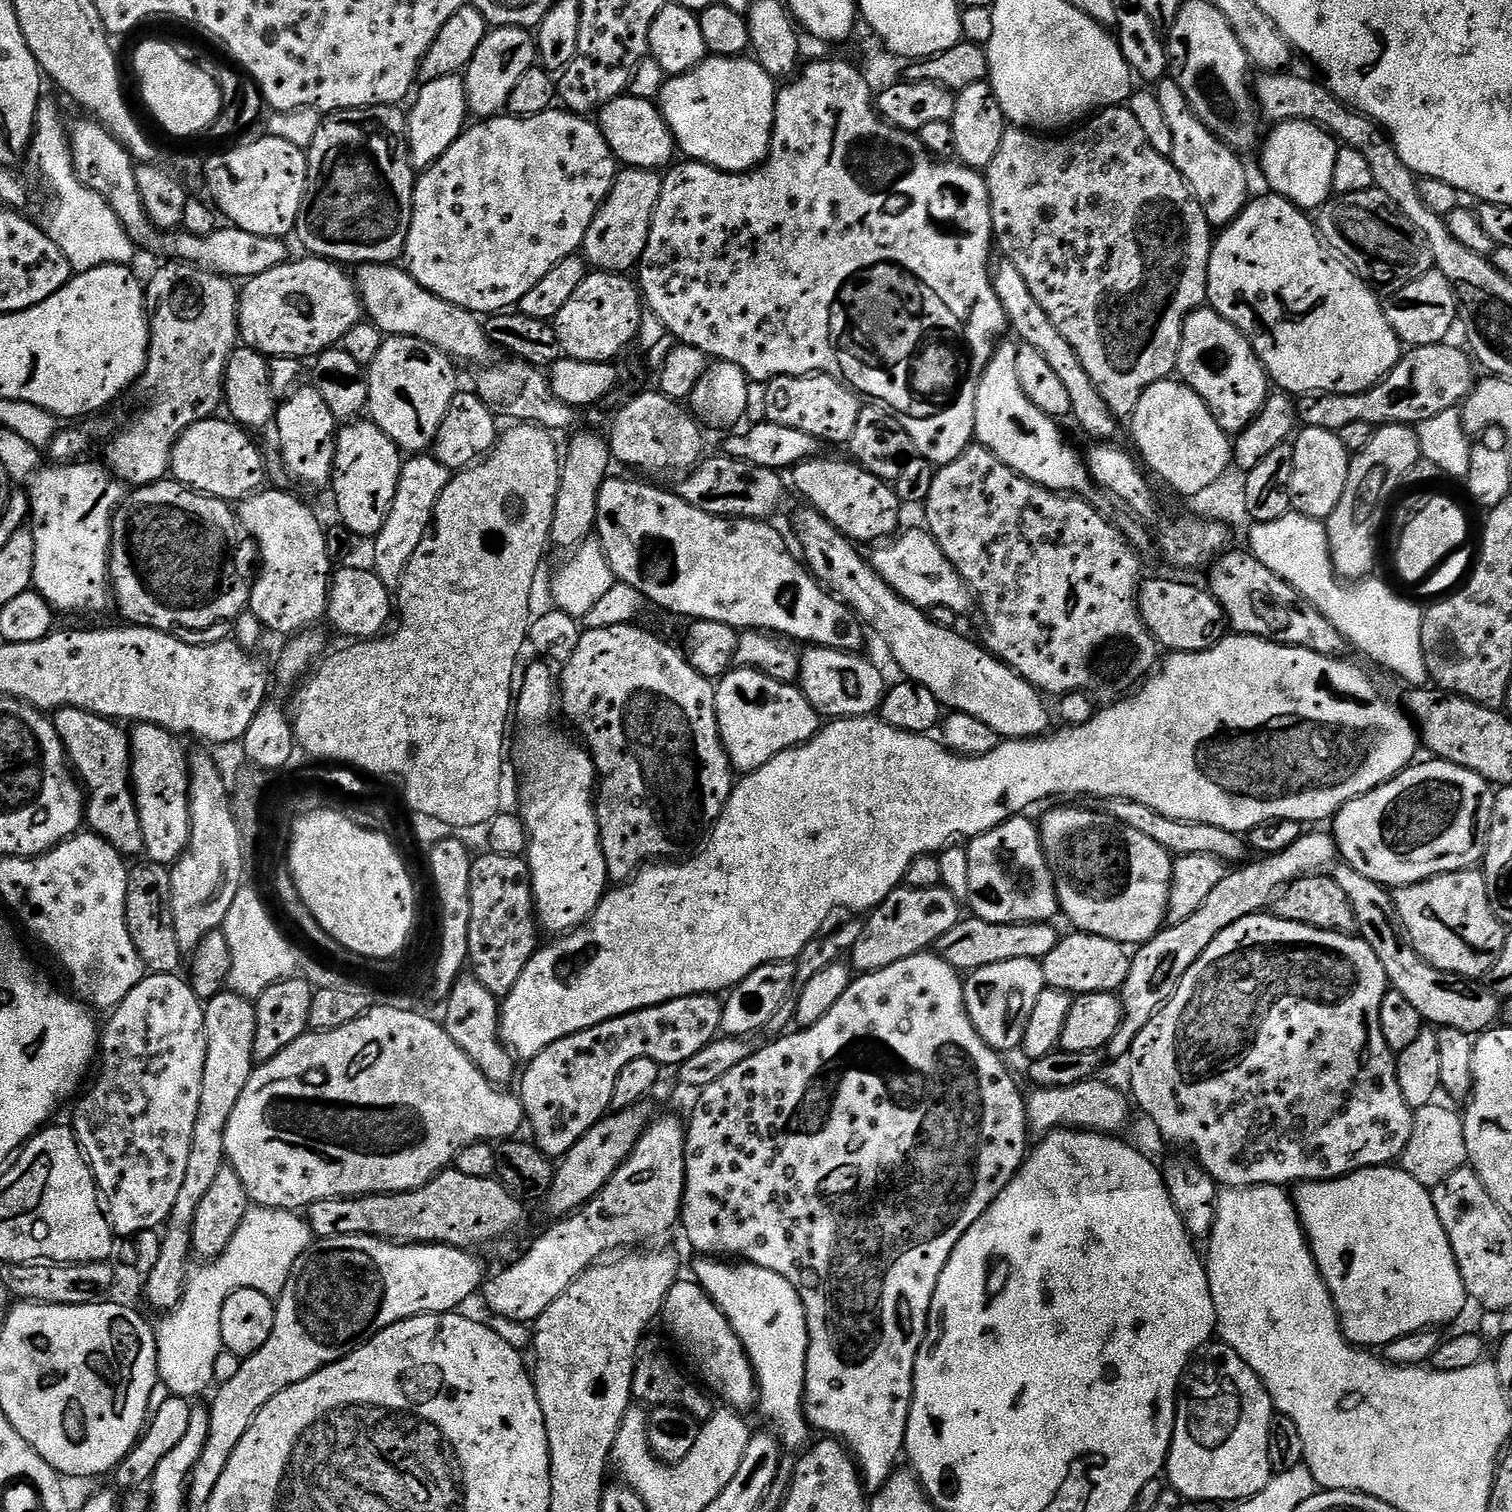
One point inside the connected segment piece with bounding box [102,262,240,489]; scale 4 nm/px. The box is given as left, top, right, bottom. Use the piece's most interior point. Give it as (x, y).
(194, 325)

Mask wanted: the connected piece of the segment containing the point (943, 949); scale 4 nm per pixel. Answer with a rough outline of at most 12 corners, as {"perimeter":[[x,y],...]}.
{"perimeter":[[962,918],[934,951],[964,974],[1014,958],[1043,961],[1052,922]]}

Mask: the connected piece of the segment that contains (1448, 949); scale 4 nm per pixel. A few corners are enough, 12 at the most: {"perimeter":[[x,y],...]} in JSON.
{"perimeter":[[1471,867],[1395,889],[1424,963],[1491,973],[1506,928]]}

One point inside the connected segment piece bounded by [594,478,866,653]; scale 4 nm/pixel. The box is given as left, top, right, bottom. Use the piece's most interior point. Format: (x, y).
(739, 572)

